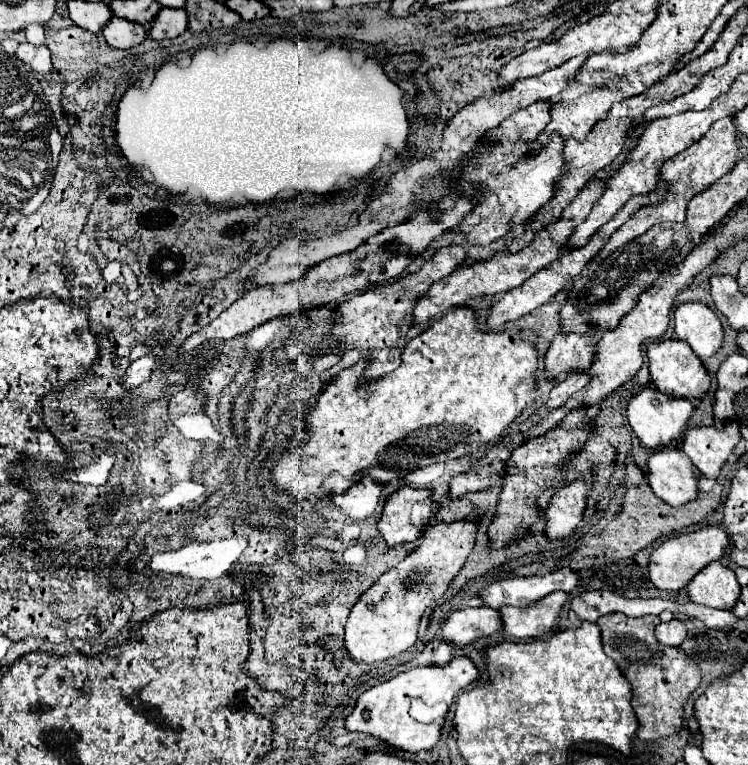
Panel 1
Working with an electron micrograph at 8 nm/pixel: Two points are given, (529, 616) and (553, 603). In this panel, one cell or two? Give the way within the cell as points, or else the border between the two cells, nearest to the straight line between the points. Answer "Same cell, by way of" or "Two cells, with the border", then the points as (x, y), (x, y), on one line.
Same cell, by way of (541, 610)

